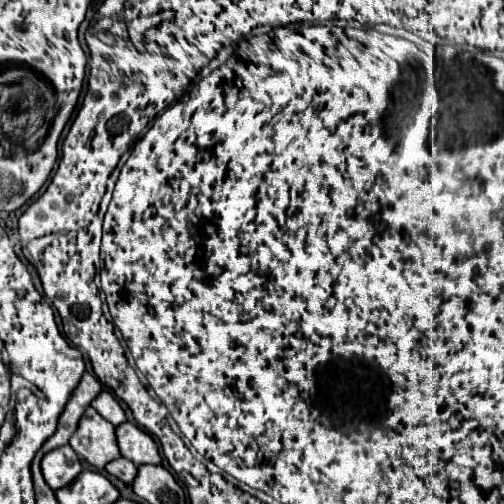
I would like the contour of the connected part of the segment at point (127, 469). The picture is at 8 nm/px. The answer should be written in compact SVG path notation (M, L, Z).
M120 457L120 459L112 461L112 463L108 463L108 465L106 465L106 471L108 471L110 475L118 477L120 481L128 483L128 485L132 483L132 479L136 479L136 465L134 465L132 461L124 459L124 457Z

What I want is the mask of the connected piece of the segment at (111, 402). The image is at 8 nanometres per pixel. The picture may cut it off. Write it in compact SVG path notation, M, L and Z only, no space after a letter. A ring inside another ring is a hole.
M102 391L102 393L92 401L92 407L94 407L106 421L110 421L112 425L120 425L120 423L126 421L124 409L120 407L120 403L118 403L108 391Z

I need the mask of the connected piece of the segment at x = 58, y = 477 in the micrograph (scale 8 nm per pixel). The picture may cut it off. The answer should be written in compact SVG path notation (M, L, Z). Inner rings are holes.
M70 445L58 447L56 451L46 453L46 457L42 459L42 475L52 489L68 487L68 483L76 479L80 471L82 463Z

